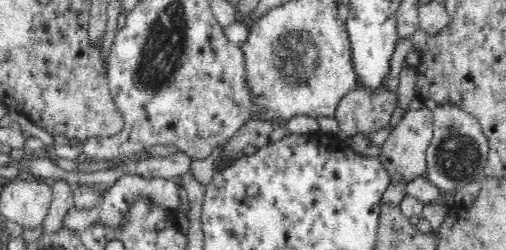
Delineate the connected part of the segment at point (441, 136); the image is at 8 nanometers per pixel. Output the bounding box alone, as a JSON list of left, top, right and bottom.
[423,102,488,197]

